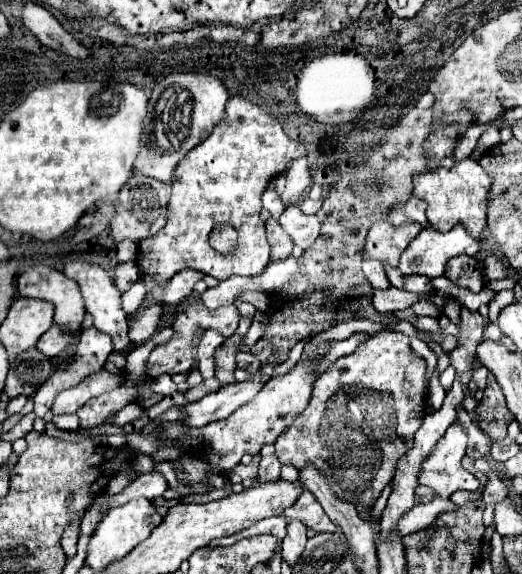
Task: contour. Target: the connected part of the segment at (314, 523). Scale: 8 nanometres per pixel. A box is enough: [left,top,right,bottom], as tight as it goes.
[284,490,338,532]

